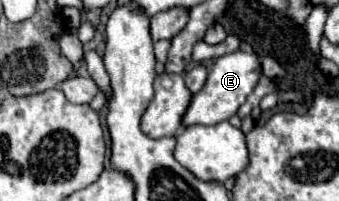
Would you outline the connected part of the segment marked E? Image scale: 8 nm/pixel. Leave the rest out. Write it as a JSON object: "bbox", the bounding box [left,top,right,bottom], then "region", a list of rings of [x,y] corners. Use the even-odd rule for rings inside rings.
{"bbox":[183,51,261,127],"region":[[[235,51],[235,53],[227,53],[219,59],[215,59],[207,83],[203,85],[203,89],[199,93],[193,95],[185,115],[183,115],[183,127],[191,127],[191,125],[217,125],[221,121],[227,121],[231,115],[237,113],[237,109],[245,103],[247,95],[253,91],[253,87],[257,85],[257,79],[261,75],[261,65],[255,53],[245,53],[245,51]]]}

